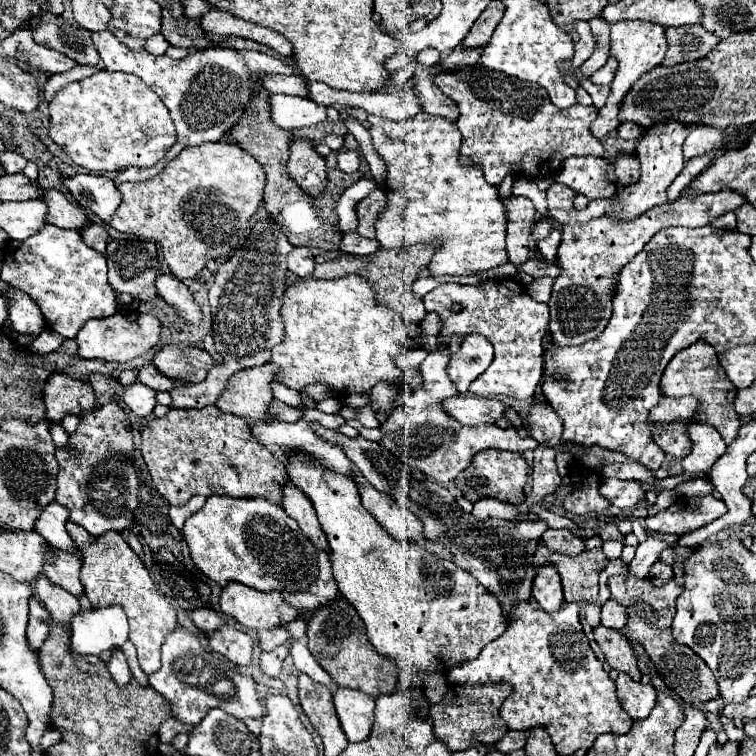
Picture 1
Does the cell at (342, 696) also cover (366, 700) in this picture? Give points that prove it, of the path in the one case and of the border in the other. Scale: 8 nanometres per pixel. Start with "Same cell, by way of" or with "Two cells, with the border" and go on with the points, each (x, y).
Same cell, by way of (352, 701)

